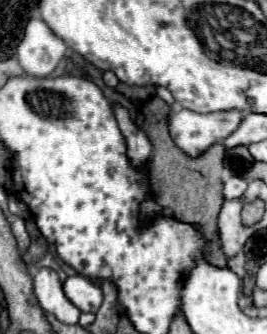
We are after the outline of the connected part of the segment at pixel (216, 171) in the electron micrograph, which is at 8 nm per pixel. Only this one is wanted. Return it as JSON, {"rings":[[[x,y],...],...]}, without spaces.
{"rings":[[[157,95],[147,99],[141,105],[141,113],[137,119],[137,125],[149,135],[153,143],[153,165],[151,165],[151,185],[155,191],[157,199],[147,199],[141,205],[141,217],[149,219],[153,215],[173,215],[181,221],[187,223],[197,223],[205,235],[205,259],[217,267],[227,267],[225,255],[221,251],[219,243],[219,231],[217,231],[217,217],[223,205],[223,181],[221,181],[221,171],[223,171],[223,143],[213,143],[207,151],[203,151],[197,157],[185,155],[175,141],[169,135],[169,113],[171,107],[159,99]]]}

